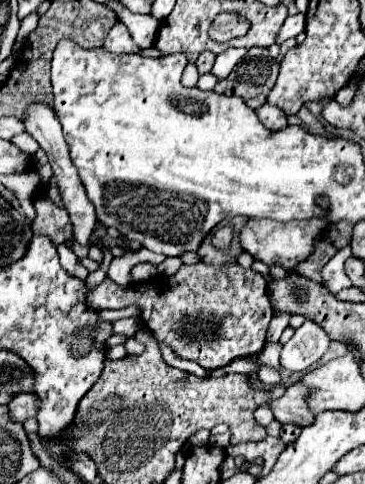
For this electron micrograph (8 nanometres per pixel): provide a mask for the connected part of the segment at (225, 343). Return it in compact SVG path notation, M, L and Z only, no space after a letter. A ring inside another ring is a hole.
M206 263L196 265L182 265L182 269L172 277L154 277L146 283L134 283L130 287L116 285L110 277L104 279L102 285L88 293L88 305L98 309L120 309L120 305L138 305L142 309L140 317L144 325L152 331L152 335L170 345L182 359L196 361L204 369L218 369L228 365L238 357L252 357L264 349L266 343L266 329L274 315L266 293L266 279L252 269L244 269L238 263L226 267L212 267Z

